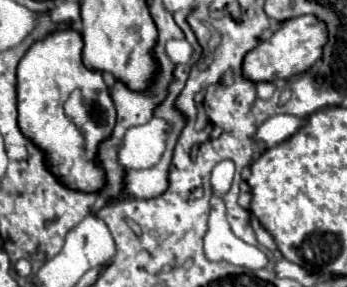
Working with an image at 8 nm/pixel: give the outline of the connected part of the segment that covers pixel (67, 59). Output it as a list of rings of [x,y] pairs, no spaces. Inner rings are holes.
[[[73,28],[57,30],[37,40],[17,66],[17,110],[21,132],[45,152],[47,168],[69,188],[97,192],[105,180],[103,172],[93,164],[93,156],[97,144],[105,140],[115,126],[115,106],[101,74],[83,64],[81,50],[83,38]],[[75,88],[81,90],[89,112],[89,124],[83,124],[83,128],[71,122],[63,108]]]

